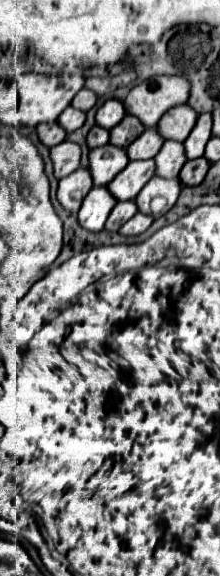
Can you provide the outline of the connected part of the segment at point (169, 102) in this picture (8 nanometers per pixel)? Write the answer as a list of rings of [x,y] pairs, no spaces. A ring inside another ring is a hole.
[[[158,75],[136,85],[124,99],[124,109],[128,115],[138,117],[144,127],[154,127],[170,107],[186,103],[188,91],[186,79]]]

